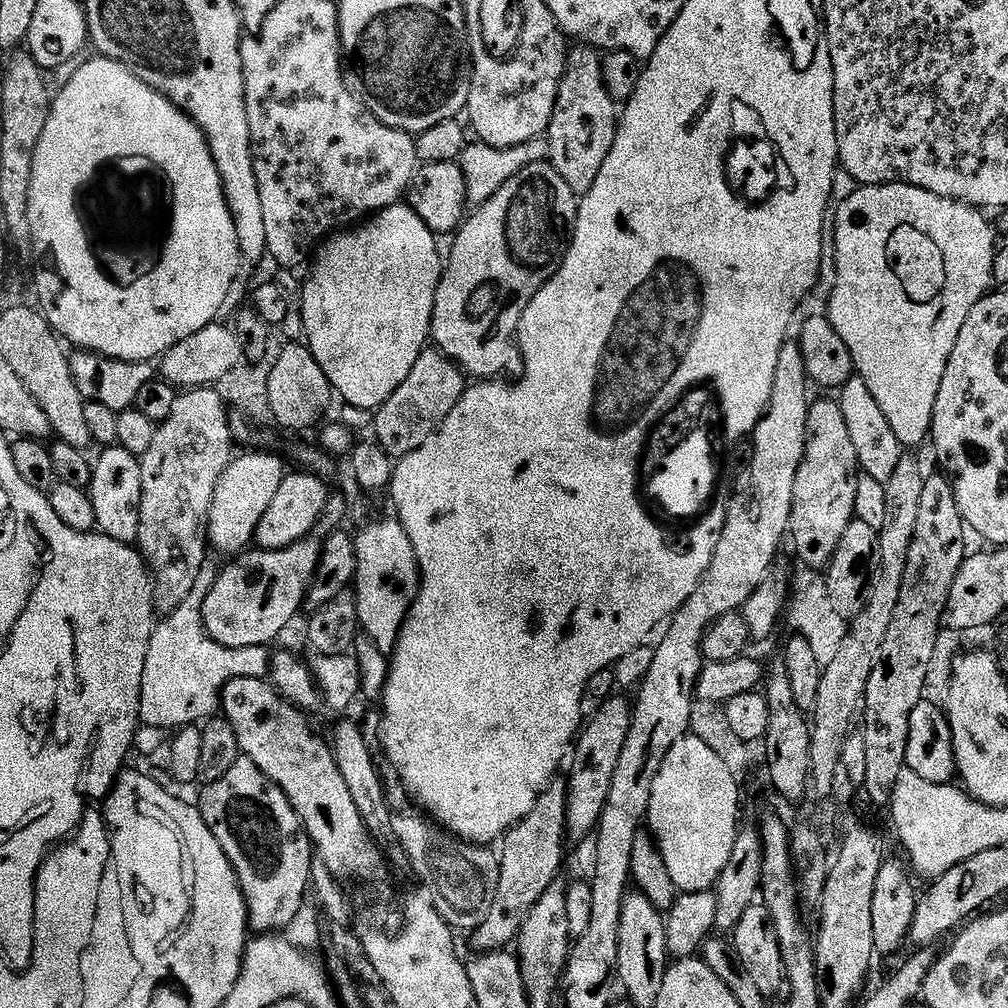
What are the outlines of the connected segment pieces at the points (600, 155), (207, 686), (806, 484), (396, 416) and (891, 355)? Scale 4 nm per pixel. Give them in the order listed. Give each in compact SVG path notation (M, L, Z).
M587 46L573 47L568 53L568 65L564 67L546 139L547 159L577 198L585 196L590 186L594 186L594 178L598 178L598 170L602 170L610 146L614 146L617 123L618 104L604 84L601 53Z
M212 558L205 559L198 578L194 578L194 586L190 586L190 594L186 594L186 602L153 627L146 670L142 670L141 725L179 730L207 722L217 715L223 690L232 679L258 679L269 675L267 647L223 648L208 637L200 618L200 607L206 602L206 594L214 586L217 575L218 564Z
M813 399L806 414L806 446L794 478L794 498L788 523L790 540L796 543L800 564L805 569L824 570L832 561L838 542L842 542L842 534L846 534L846 526L850 526L856 514L854 494L859 472L858 454L854 454L854 442L850 442L850 430L839 399Z
M425 350L420 355L418 362L414 362L414 369L406 374L405 382L402 382L398 390L375 413L375 439L394 460L422 446L440 428L450 410L458 406L466 391L466 376L460 365L455 360L449 360L439 350L433 353L431 356L431 351Z
M869 184L855 189L834 212L836 217L836 274L831 281L832 297L828 300L826 315L828 321L838 330L842 342L846 342L846 350L852 355L852 366L855 375L870 388L874 394L874 402L878 402L882 414L886 414L886 422L890 422L890 430L894 430L894 438L905 449L916 450L920 443L929 439L932 430L934 402L938 398L938 390L942 382L942 374L946 374L946 362L950 362L950 354L954 350L954 342L958 342L958 334L962 326L966 326L966 318L970 318L970 310L993 287L992 271L997 254L997 229L987 220L985 213L970 204L959 204L956 200L947 200L938 194L930 194L918 186L909 184Z

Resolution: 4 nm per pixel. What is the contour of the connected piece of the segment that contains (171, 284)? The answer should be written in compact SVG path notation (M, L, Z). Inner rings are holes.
M95 59L86 61L69 78L68 85L60 93L58 91L55 93L52 102L52 112L49 114L46 122L46 130L42 130L42 138L38 138L38 146L34 150L34 170L30 178L30 226L32 227L32 247L30 252L31 255L36 255L36 296L40 299L41 305L39 304L39 307L42 309L42 315L48 321L50 327L52 327L52 331L67 341L69 345L71 345L70 343L76 344L72 346L85 352L96 352L100 356L109 356L111 360L129 360L135 364L152 362L157 358L163 357L164 353L169 352L178 342L190 338L190 334L198 334L198 330L202 330L219 317L216 315L223 310L224 303L227 302L228 295L231 294L232 287L236 284L236 275L240 272L240 264L242 265L240 247L238 246L238 230L234 226L234 218L230 214L228 203L224 197L224 187L220 181L218 166L210 154L210 146L204 141L204 135L200 127L189 116L185 116L179 108L175 108L162 94L158 94L150 86L143 84L134 73L126 70L126 66L122 66L117 60Z

